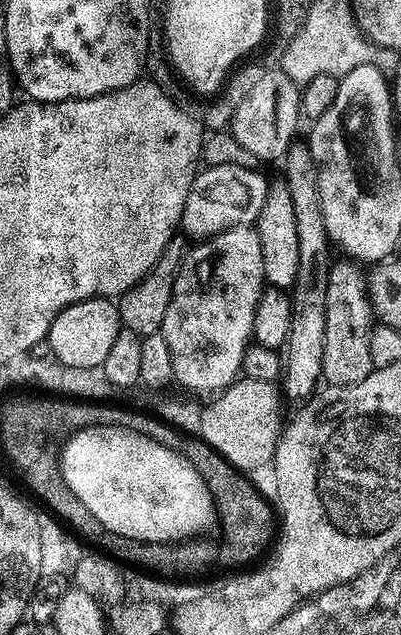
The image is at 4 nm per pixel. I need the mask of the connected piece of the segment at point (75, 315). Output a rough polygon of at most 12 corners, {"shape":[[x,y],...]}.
{"shape":[[92,296],[57,314],[47,351],[96,370],[121,327],[119,307]]}

